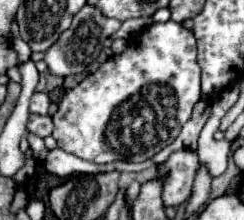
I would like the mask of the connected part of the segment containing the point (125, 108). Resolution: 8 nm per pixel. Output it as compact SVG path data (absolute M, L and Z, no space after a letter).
M176 21L154 23L148 29L132 35L124 53L110 57L94 73L90 73L74 89L62 97L54 119L52 137L58 147L90 163L128 161L142 163L152 159L168 147L180 133L182 125L190 119L194 105L200 101L200 67L196 63L196 39Z

